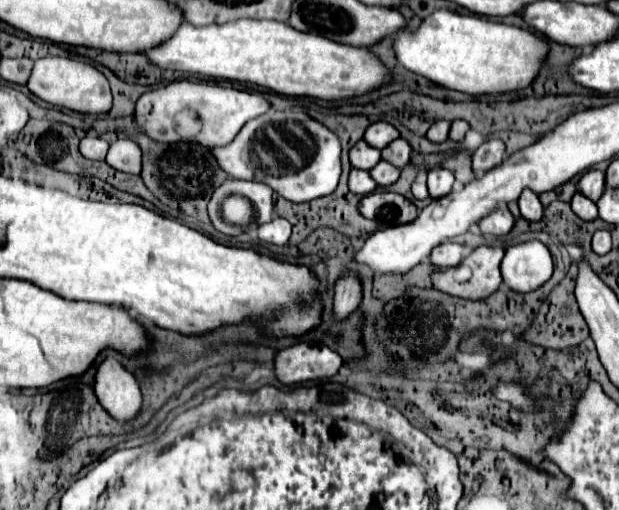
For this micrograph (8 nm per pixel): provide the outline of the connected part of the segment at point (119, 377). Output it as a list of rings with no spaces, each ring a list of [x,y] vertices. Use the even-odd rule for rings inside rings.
[[[112,357],[98,367],[94,391],[112,419],[132,421],[142,409],[142,393],[136,377]]]

